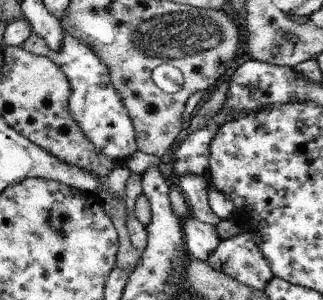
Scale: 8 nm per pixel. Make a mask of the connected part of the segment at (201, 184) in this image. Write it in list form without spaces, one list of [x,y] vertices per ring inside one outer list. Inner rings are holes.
[[[184,174],[178,178],[180,187],[188,200],[191,214],[203,223],[217,226],[221,218],[218,217],[209,205],[207,187],[208,180],[201,174]]]

